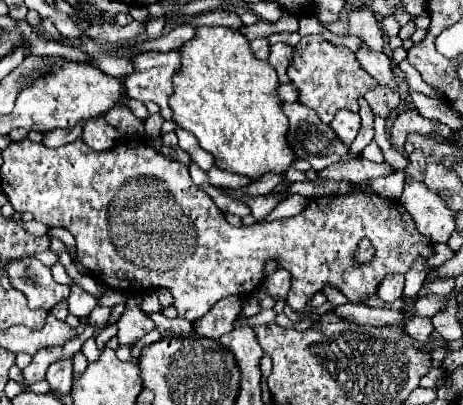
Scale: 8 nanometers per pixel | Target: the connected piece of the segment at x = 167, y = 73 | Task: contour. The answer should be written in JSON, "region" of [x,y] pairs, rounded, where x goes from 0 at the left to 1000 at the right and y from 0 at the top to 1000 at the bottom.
{"region":[[[382,123],[369,128],[309,128],[287,143],[292,183],[270,188],[274,237],[292,247],[326,247],[348,262],[348,281],[356,296],[374,296],[374,277],[365,267],[365,237],[374,232],[369,193],[391,168],[391,138]]]}

